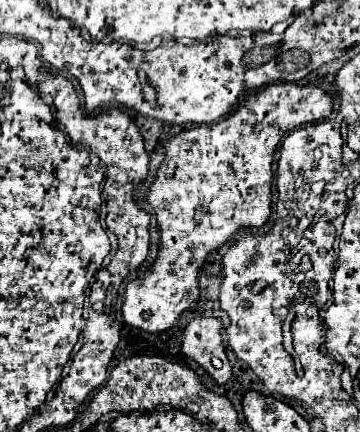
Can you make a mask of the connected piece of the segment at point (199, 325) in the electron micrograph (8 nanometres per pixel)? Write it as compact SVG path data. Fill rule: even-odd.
M195 317L183 331L183 353L205 367L217 383L225 383L231 377L231 365L221 341L221 327L223 323L217 317ZM211 357L221 357L223 367L215 369Z

